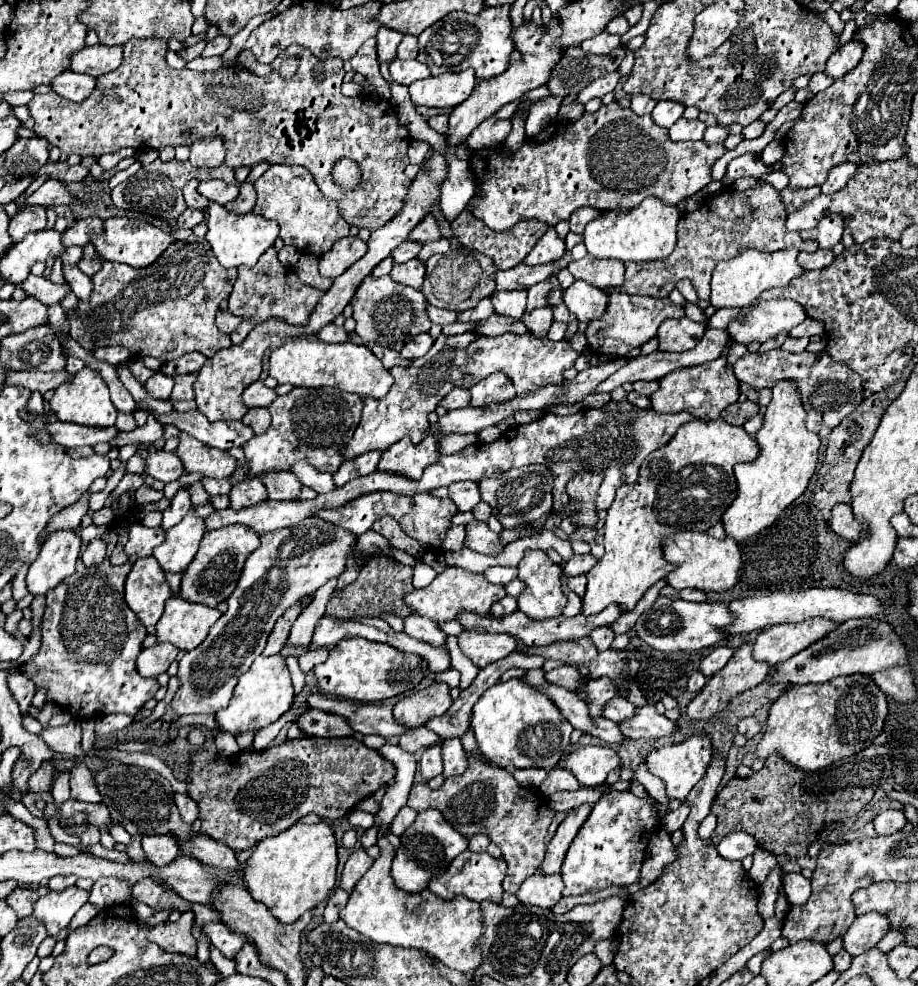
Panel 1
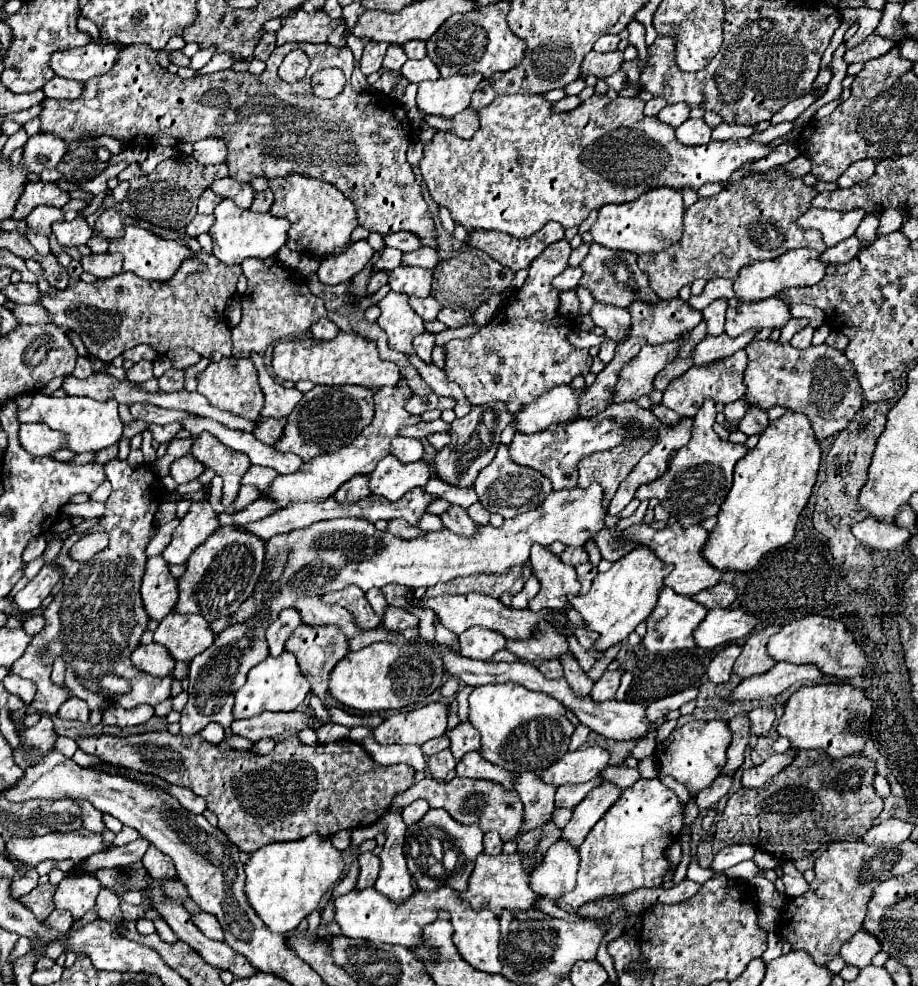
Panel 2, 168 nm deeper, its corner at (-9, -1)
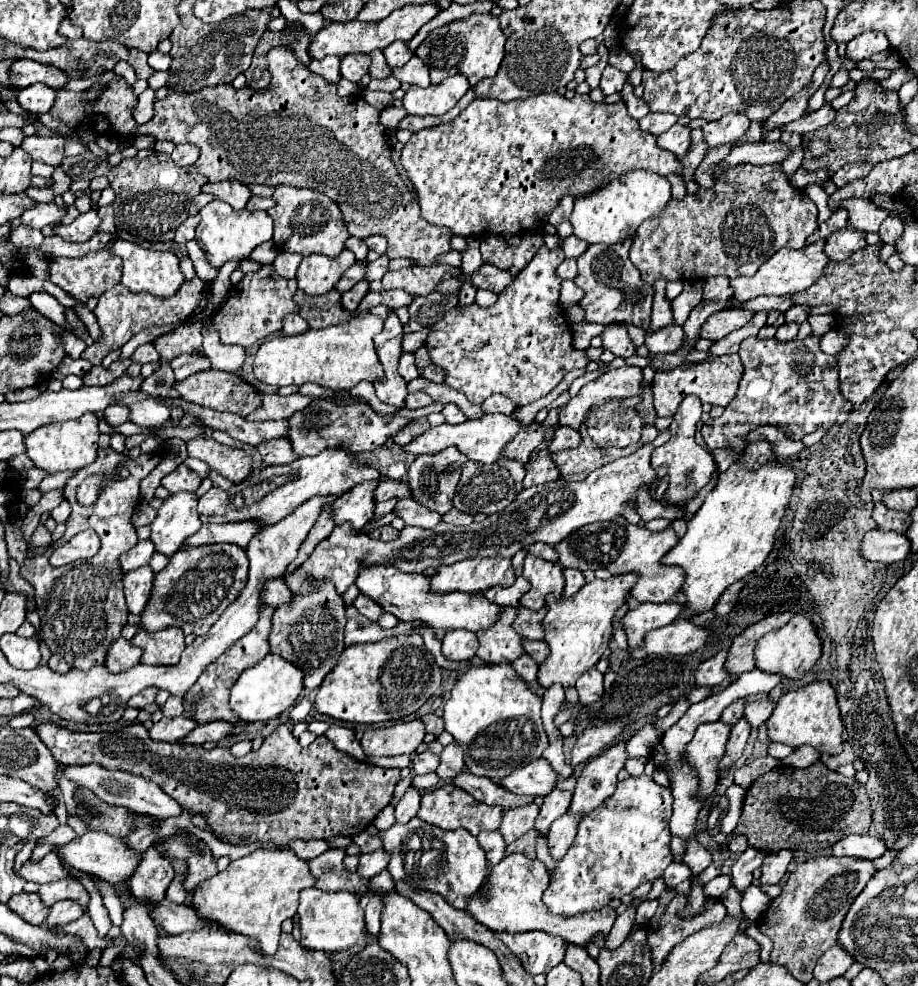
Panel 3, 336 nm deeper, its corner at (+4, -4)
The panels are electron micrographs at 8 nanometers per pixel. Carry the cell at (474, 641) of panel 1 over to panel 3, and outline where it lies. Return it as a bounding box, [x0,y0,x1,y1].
[442,630,478,662]

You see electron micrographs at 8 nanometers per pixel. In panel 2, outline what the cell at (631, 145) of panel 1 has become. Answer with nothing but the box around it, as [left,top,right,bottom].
[421,95,769,237]

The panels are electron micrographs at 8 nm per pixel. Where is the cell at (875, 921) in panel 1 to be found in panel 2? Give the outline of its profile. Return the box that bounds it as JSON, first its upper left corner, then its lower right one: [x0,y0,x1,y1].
[841,929,881,969]

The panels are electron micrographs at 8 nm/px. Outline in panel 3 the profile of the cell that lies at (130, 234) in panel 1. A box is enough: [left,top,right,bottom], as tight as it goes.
[108,240,184,298]

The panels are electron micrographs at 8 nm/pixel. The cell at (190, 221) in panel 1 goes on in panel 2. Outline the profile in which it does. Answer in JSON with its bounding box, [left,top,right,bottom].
[187,215,213,237]

